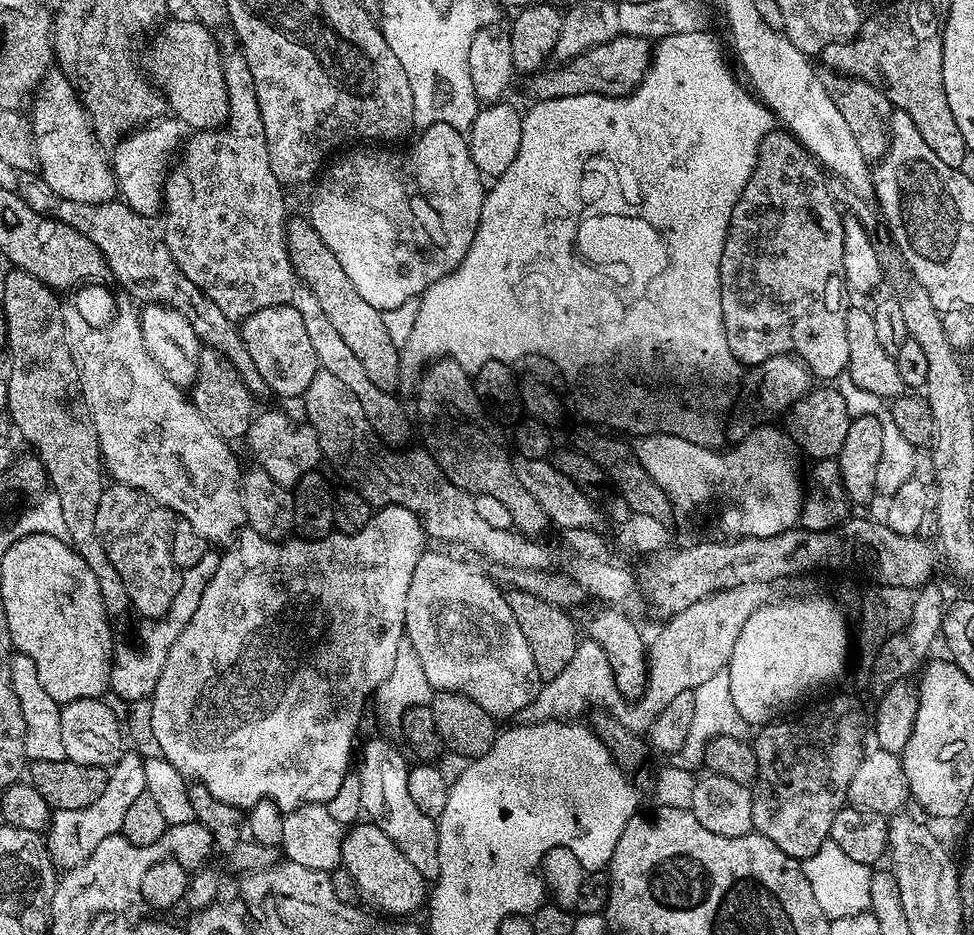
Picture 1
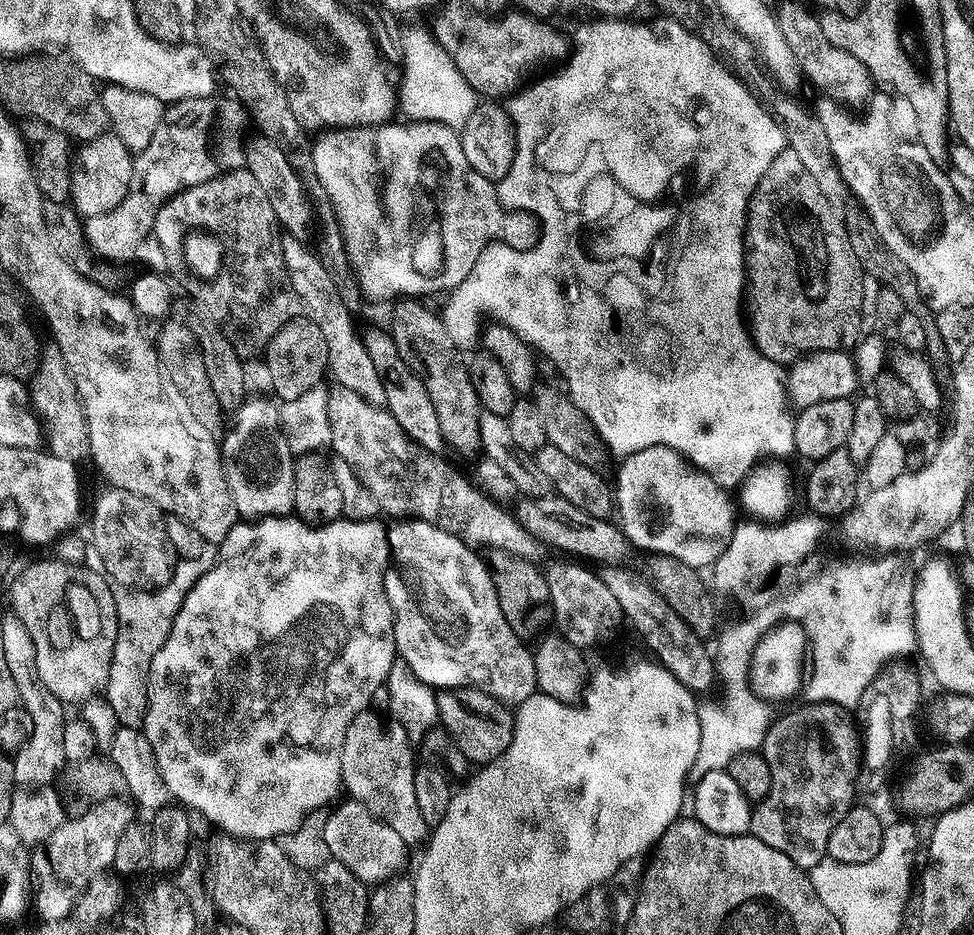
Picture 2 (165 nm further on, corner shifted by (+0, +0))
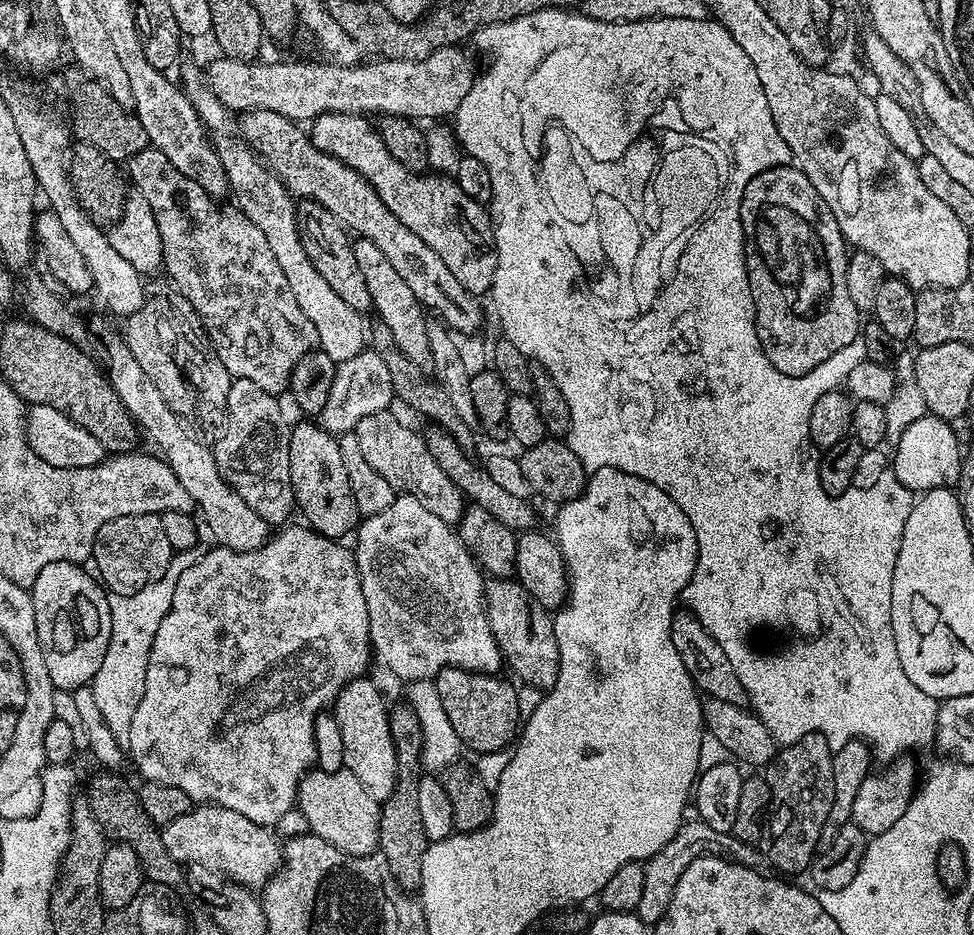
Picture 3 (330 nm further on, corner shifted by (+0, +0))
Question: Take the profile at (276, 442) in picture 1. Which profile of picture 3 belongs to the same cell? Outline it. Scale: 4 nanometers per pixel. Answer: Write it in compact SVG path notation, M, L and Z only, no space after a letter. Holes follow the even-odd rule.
M371 350L359 352L354 358L337 363L333 385L323 410L318 414L321 428L335 436L351 433L362 418L387 411L395 401L390 370L380 355Z

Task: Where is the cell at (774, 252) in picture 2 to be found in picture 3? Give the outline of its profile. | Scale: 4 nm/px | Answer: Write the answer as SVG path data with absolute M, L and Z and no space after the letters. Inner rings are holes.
M792 164L767 168L750 178L742 194L740 217L746 241L750 294L756 311L756 333L762 350L782 374L804 376L814 366L822 366L830 354L838 354L842 346L850 346L862 332L862 314L846 287L850 252L842 230L830 206L822 202L822 194L814 190L810 178Z

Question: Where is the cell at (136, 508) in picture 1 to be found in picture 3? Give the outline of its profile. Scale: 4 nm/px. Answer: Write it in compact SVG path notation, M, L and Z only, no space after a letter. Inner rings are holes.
M147 512L137 516L114 518L110 522L106 522L106 526L102 526L102 530L98 530L98 538L94 538L90 560L91 563L96 563L97 569L95 568L95 571L98 573L105 589L111 595L129 596L146 586L150 586L150 582L162 578L162 574L166 574L166 570L170 566L173 555L170 542L166 539L164 531L162 531L162 522L159 515L155 512Z

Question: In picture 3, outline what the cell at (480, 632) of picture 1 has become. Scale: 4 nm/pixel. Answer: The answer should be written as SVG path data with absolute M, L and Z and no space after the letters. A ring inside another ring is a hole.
M400 494L397 495L394 502L390 502L390 506L386 506L386 510L382 510L382 514L363 517L355 529L355 536L354 555L360 581L362 582L362 594L366 594L366 608L370 614L370 638L377 661L380 659L394 675L401 676L404 682L432 680L443 668L465 668L471 672L487 672L489 674L496 674L501 671L499 668L500 664L502 668L505 663L504 655L500 652L498 642L494 638L494 630L490 630L488 607L484 605L486 580L482 575L480 565L473 560L467 546L460 541L453 525L442 522L442 518L438 518L438 514L430 514L430 510L426 510L426 506L422 506L422 502L418 502L418 498Z

